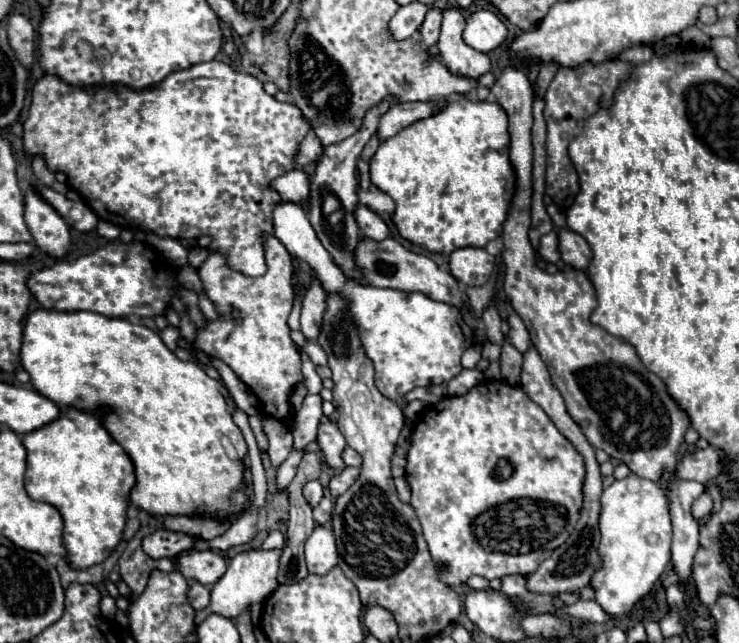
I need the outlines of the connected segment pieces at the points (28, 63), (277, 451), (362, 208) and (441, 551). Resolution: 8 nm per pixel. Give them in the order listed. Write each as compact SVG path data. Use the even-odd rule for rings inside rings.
M10 15L8 17L8 41L16 53L16 57L20 57L20 63L30 69L34 63L34 27L32 23L24 17L24 15Z
M260 417L260 419L262 419L264 433L268 437L268 455L270 455L270 461L272 461L274 467L278 467L288 457L288 453L292 449L292 433L278 419L266 419L266 417Z
M356 203L356 209L354 209L354 217L356 217L356 223L358 223L358 229L362 235L374 239L374 241L382 241L388 237L388 227L386 223L366 205L362 203Z
M484 381L470 389L466 395L460 397L444 397L436 405L432 405L422 419L418 419L414 433L412 433L412 443L408 449L408 465L406 465L406 481L410 483L412 489L412 509L416 511L424 537L428 543L428 551L432 559L440 565L440 581L444 581L450 587L462 585L468 581L472 575L480 575L486 579L502 579L506 575L530 575L538 569L538 565L556 549L560 547L568 535L574 531L576 521L580 517L580 507L582 507L582 481L584 481L584 459L580 453L572 447L572 443L556 429L556 425L550 421L550 417L518 387L518 385L508 385L504 381Z

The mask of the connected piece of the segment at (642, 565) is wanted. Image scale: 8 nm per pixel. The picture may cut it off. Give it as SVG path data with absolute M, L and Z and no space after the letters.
M630 473L626 479L614 481L606 487L600 495L600 545L598 553L602 559L600 569L592 575L590 587L594 589L594 601L610 615L622 617L634 609L634 605L650 593L654 583L670 565L670 543L672 543L672 525L668 513L668 499L666 499L666 479L662 483L654 483Z

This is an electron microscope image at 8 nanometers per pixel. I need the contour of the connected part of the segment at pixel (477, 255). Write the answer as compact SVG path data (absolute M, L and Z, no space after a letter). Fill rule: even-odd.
M462 247L450 253L450 273L468 287L484 285L490 279L494 257L486 249Z

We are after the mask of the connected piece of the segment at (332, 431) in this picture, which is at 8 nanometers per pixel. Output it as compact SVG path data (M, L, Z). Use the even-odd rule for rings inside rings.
M324 421L324 423L318 425L318 445L322 447L322 451L326 455L326 463L330 467L344 469L340 455L346 447L346 441L344 441L344 435L340 433L340 429L336 427L336 423Z

